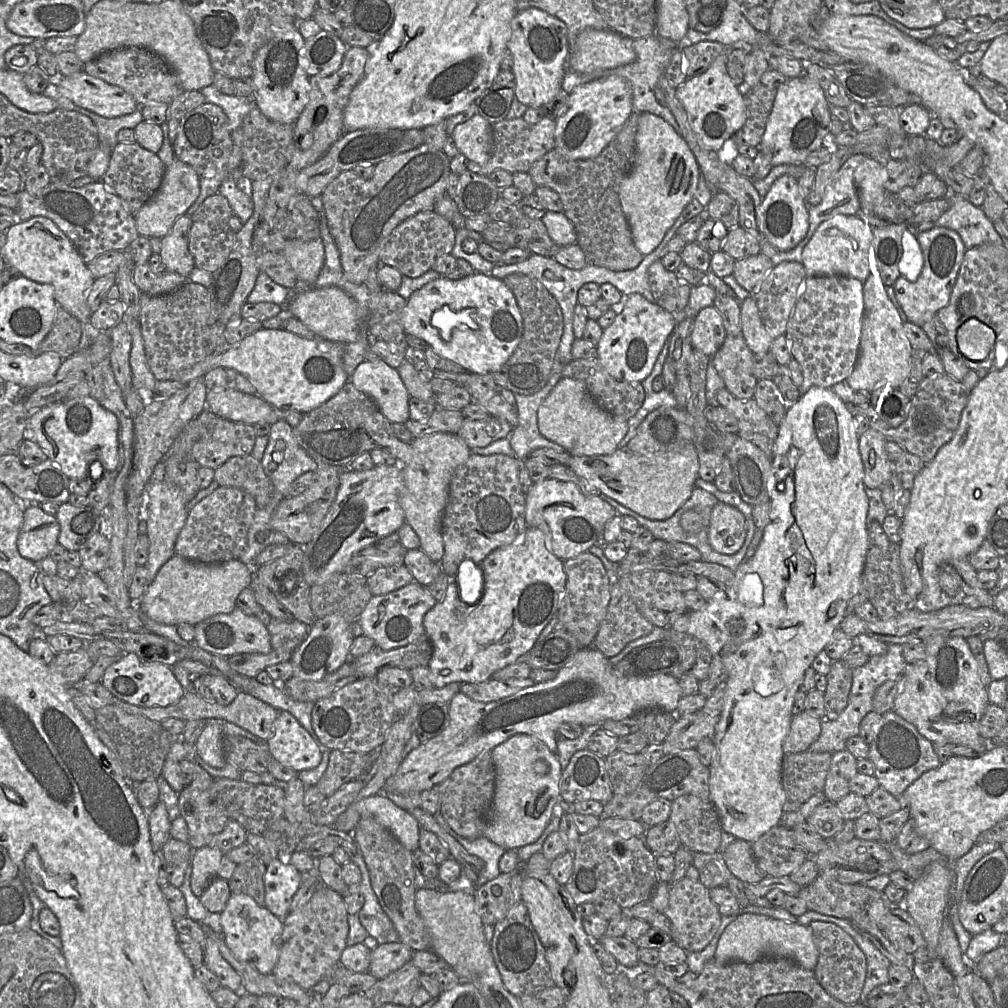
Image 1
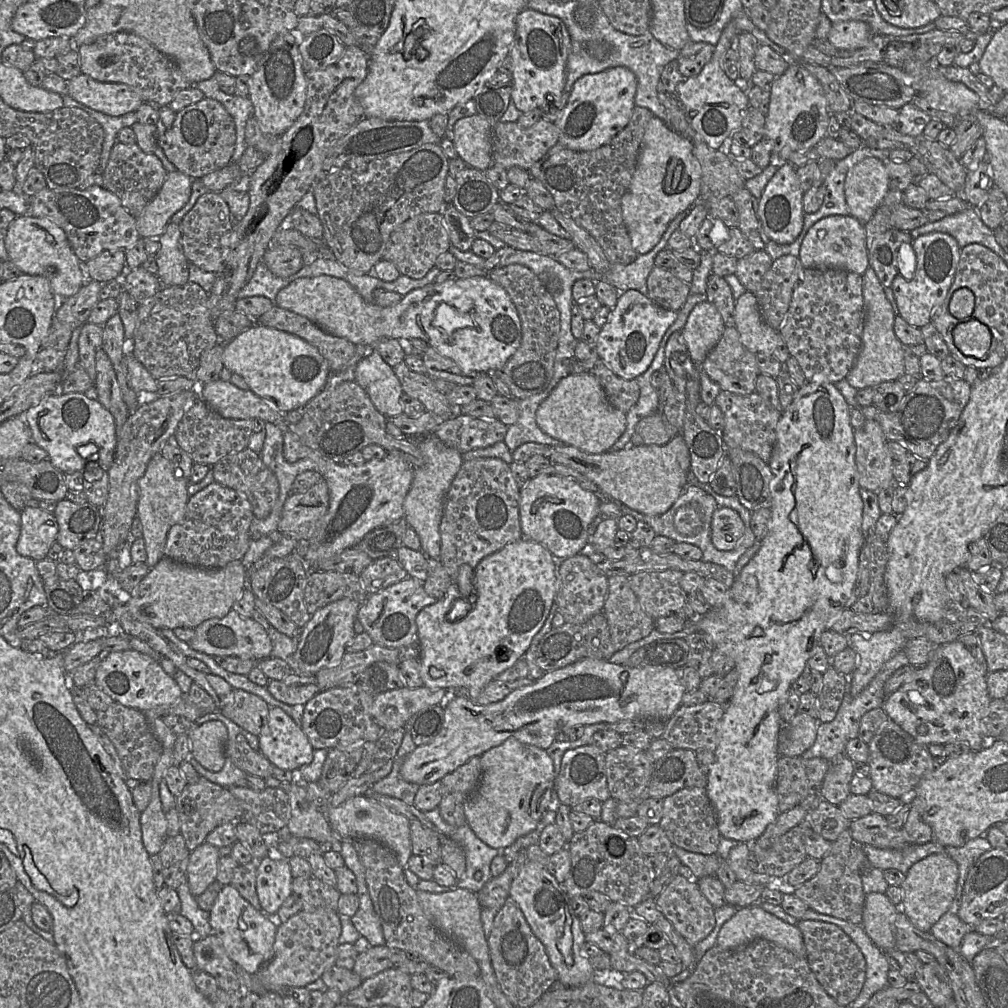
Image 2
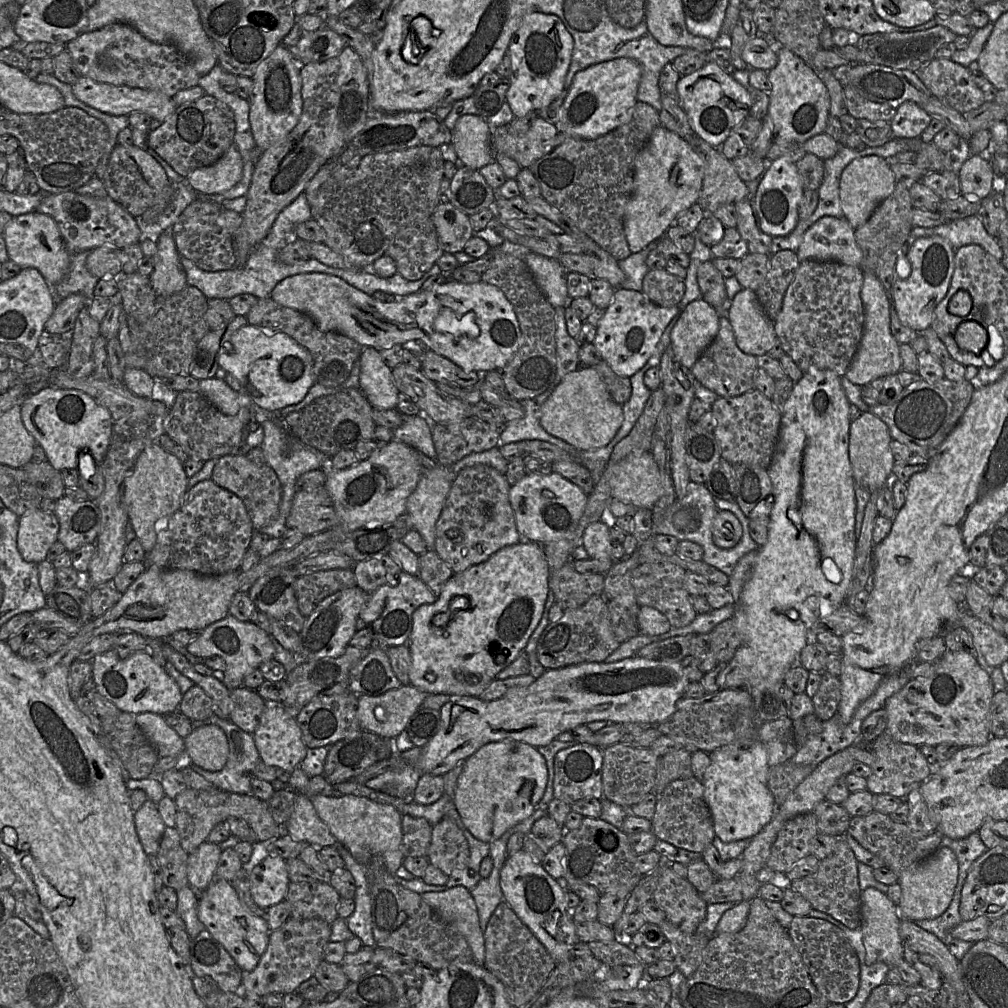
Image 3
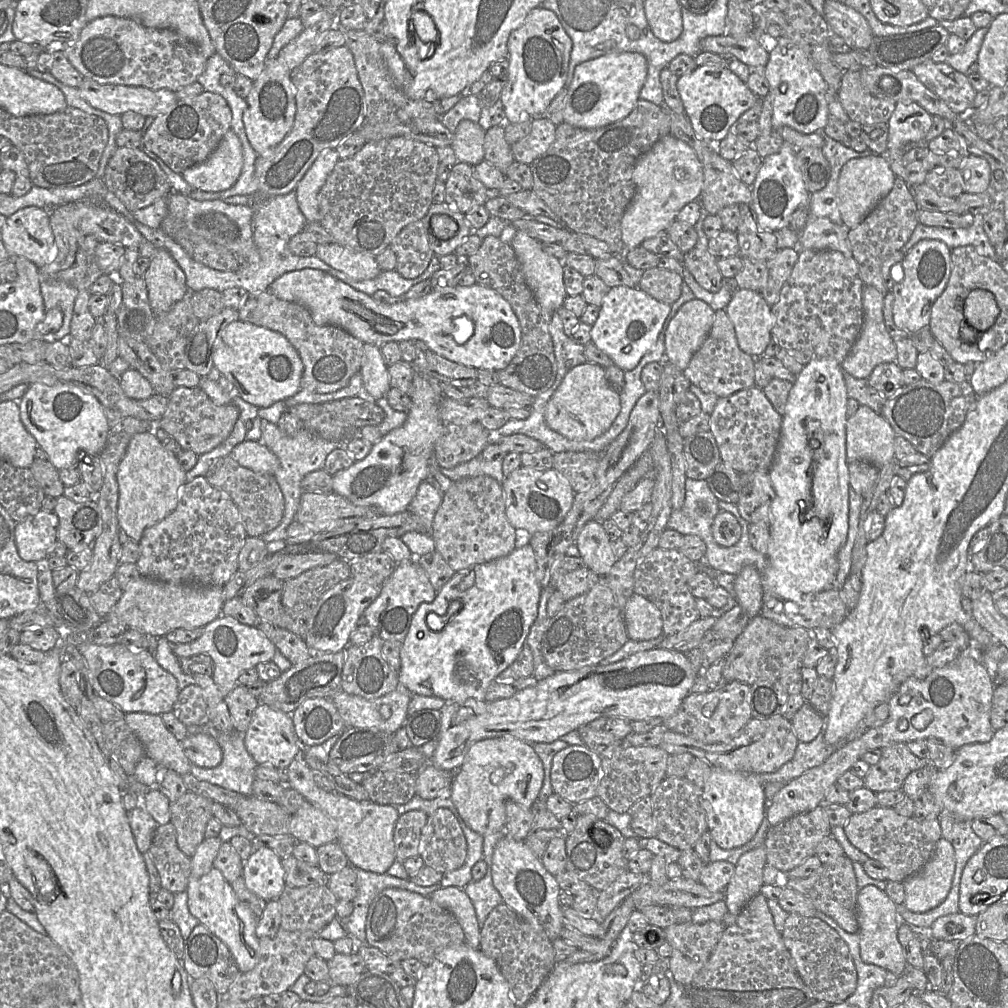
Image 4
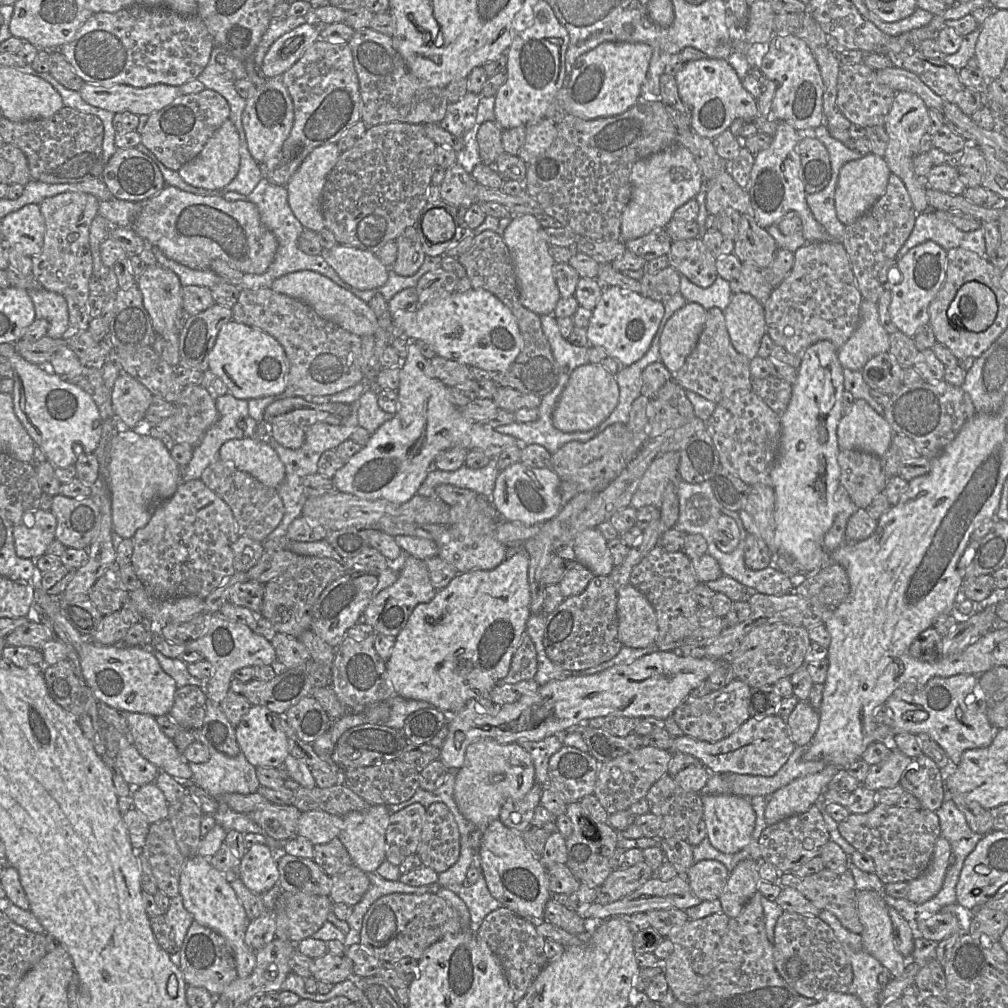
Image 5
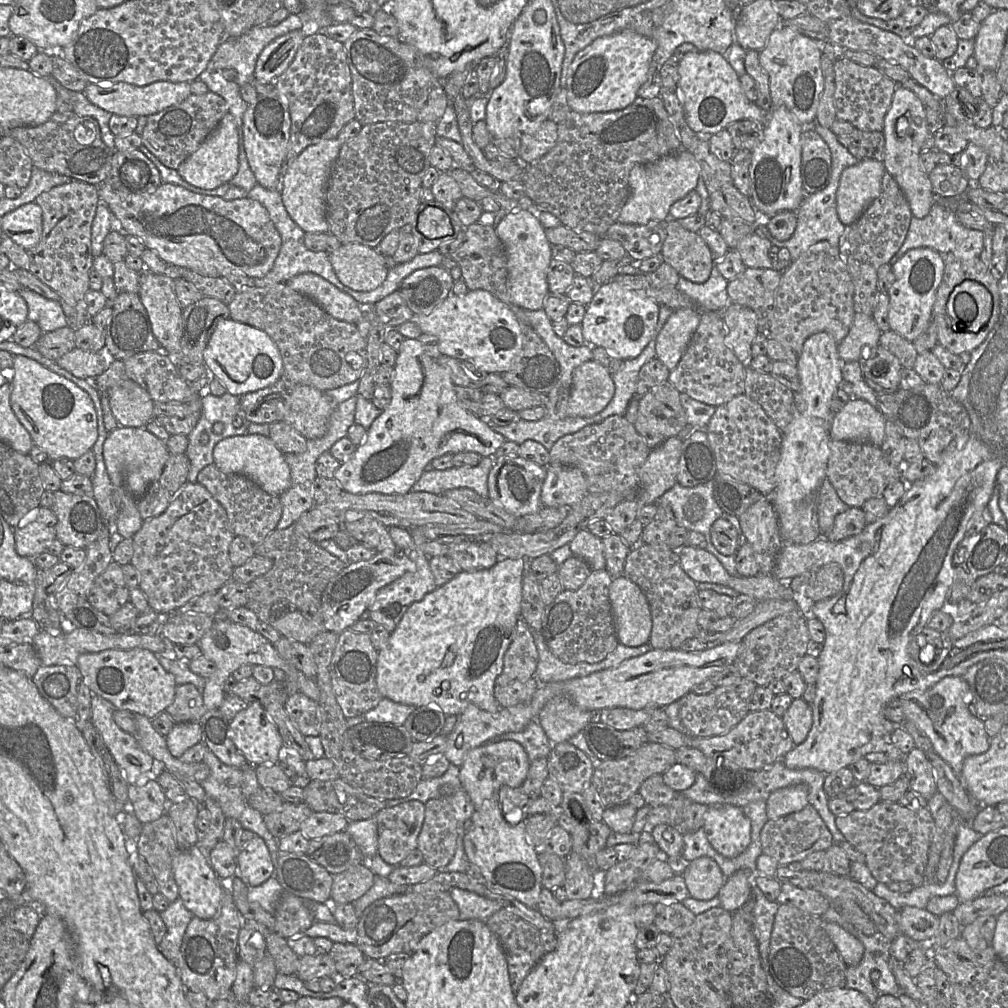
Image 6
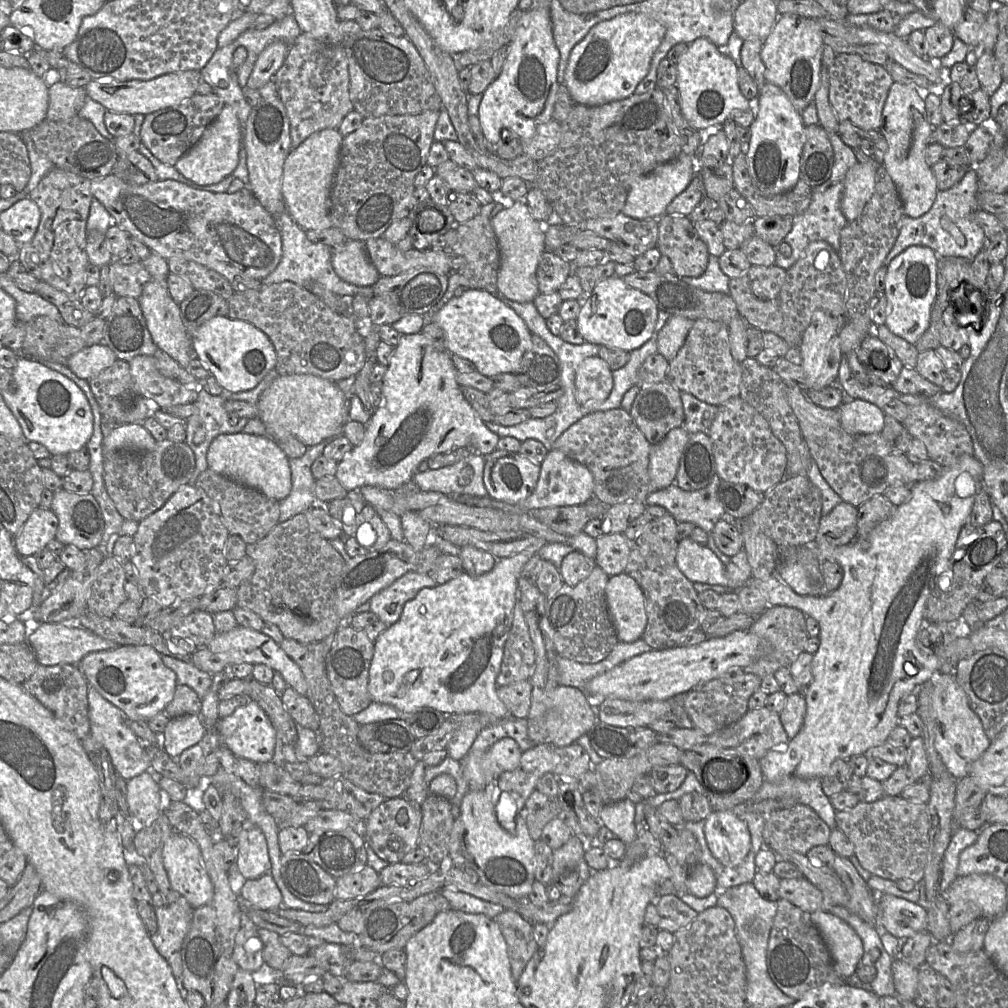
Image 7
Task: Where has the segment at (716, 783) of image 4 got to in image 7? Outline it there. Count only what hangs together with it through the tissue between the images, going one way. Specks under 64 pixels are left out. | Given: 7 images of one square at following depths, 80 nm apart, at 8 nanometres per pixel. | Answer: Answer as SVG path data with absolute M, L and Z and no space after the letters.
M733 809L713 810L705 819L704 833L712 855L726 867L738 866L751 848L748 826Z

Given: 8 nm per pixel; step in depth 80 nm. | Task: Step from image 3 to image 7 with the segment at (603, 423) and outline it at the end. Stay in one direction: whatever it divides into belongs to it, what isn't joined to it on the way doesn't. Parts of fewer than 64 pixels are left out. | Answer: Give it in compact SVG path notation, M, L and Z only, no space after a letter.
M598 356L584 359L576 369L575 399L579 404L589 400L603 401L613 387L612 370Z

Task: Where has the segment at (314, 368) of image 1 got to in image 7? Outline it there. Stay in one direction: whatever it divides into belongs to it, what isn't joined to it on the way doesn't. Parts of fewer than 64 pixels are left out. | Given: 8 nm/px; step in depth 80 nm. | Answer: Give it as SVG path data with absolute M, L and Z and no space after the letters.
M215 316L202 324L191 336L193 357L200 359L224 390L242 392L255 388L275 368L277 354L269 337L253 324Z

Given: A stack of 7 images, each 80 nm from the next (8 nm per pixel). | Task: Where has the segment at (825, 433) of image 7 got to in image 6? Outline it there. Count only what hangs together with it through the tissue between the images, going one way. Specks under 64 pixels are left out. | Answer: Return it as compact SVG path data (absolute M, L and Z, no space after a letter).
M830 439L829 448L826 479L830 481L839 498L849 507L861 508L867 500L883 496L885 488L890 483L902 479L902 468L891 465L881 448L876 445Z

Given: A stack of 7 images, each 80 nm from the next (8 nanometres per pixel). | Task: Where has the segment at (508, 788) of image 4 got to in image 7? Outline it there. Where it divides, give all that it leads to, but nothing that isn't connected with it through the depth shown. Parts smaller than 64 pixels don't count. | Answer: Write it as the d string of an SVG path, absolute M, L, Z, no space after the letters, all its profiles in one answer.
M509 737L495 742L484 753L468 752L462 762L462 771L469 789L480 790L505 771L520 765L522 750Z

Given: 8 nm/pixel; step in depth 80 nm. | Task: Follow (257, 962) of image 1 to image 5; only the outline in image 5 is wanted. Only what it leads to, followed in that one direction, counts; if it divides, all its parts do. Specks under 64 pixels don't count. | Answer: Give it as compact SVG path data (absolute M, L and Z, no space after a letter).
M195 855L186 859L180 875L179 894L182 896L185 909L197 923L212 929L228 940L234 952L237 977L250 976L256 965L256 952L245 943L245 932L250 920L231 884L207 858Z

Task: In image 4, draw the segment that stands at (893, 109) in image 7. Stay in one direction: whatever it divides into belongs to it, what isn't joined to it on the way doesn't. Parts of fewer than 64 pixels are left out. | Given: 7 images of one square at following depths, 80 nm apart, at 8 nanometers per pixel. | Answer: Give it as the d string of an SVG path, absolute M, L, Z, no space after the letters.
M897 102L889 118L888 143L885 157L896 177L907 181L903 162L906 145L911 142L924 141L931 127L932 115L915 102Z

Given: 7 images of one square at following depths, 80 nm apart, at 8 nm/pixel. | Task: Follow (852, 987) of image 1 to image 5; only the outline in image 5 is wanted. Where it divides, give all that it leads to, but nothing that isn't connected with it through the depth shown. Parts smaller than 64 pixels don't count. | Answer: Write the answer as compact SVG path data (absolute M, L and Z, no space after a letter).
M784 911L775 925L774 962L781 977L802 997L822 1000L831 993L848 993L853 972L843 946L834 931L820 918Z

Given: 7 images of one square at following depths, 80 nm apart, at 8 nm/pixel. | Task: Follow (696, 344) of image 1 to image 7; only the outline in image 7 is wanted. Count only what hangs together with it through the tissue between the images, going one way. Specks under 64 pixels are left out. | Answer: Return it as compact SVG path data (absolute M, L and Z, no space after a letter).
M671 316L658 333L657 351L666 360L672 360L683 346L695 320Z

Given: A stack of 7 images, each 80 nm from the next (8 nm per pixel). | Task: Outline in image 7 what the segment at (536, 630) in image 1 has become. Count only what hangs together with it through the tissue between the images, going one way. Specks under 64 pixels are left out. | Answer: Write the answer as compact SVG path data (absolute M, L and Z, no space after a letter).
M521 552L497 559L493 569L483 575L474 577L464 571L444 584L421 589L404 605L399 620L388 625L374 641L368 682L372 701L392 705L405 714L429 707L444 714L479 713L496 719L511 717L497 695L496 678L518 600L518 578L531 557L531 554Z

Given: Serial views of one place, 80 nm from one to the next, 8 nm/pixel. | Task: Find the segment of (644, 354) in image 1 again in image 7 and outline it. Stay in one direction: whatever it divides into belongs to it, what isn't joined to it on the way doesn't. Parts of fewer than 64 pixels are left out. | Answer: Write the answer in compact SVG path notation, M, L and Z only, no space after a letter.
M617 275L598 282L581 305L576 321L585 342L619 348L627 352L641 347L650 339L659 311L650 296L630 287Z

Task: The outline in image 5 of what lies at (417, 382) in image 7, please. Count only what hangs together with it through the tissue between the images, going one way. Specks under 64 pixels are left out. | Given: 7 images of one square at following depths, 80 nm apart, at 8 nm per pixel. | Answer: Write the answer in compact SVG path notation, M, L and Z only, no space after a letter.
M416 342L408 345L408 355L402 360L400 367L400 382L397 389L398 410L390 420L372 433L368 443L336 472L332 480L339 492L367 500L383 499L402 504L417 494L429 473L430 466L445 450L454 447L468 450L481 449L488 456L497 457L509 447L522 446L520 441L511 435L499 433L482 422L465 418L459 408L451 402L448 387L435 376L429 360L422 355Z

